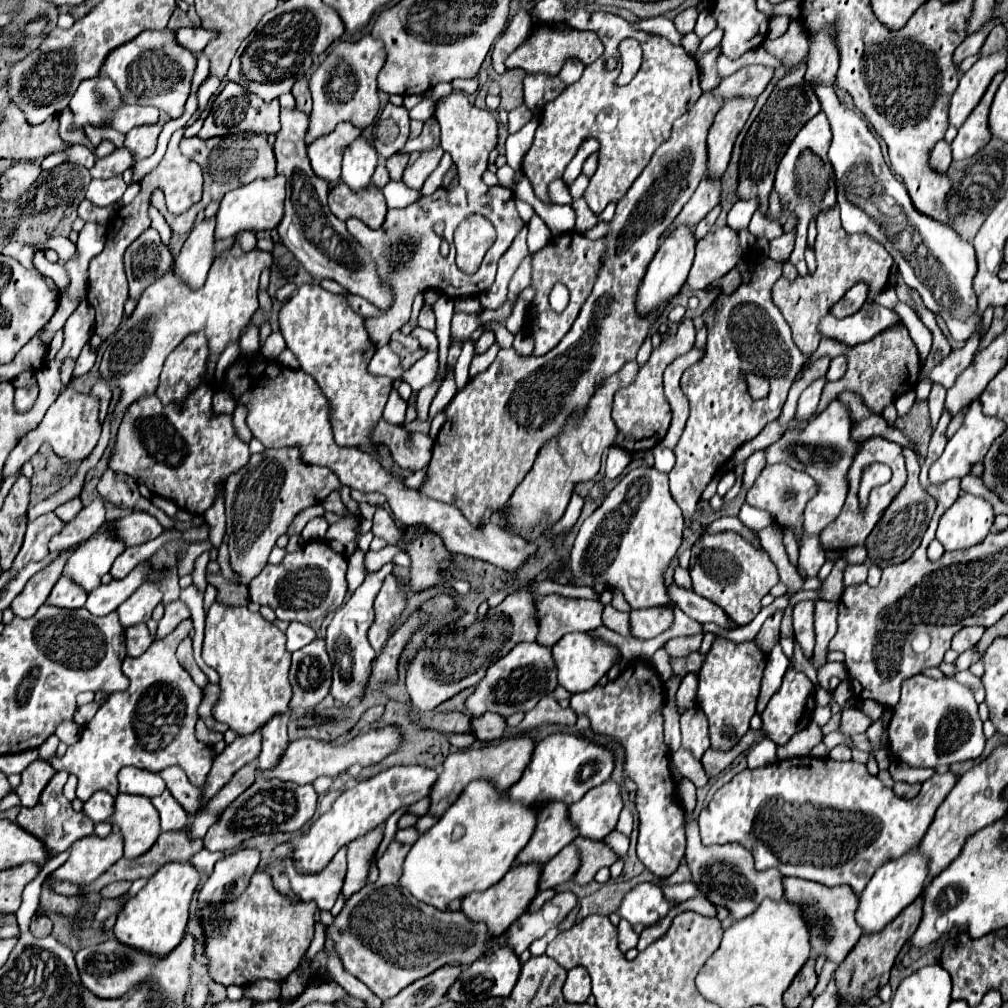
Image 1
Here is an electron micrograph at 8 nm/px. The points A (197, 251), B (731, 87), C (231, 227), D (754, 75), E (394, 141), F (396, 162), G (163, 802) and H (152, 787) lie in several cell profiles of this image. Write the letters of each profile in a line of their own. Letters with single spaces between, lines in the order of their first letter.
A
B D
C
E
F
G
H

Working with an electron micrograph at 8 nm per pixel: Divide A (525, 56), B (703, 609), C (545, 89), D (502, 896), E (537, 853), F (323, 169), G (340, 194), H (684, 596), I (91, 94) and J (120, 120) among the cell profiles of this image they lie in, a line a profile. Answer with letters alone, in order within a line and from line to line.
A
B H
C
D
E
F
G
I J

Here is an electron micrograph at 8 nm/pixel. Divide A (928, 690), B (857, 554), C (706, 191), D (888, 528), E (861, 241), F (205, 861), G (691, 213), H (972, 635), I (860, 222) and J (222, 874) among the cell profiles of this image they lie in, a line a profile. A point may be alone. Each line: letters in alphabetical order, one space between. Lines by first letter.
A
B
C G
D
E
F
H
I
J

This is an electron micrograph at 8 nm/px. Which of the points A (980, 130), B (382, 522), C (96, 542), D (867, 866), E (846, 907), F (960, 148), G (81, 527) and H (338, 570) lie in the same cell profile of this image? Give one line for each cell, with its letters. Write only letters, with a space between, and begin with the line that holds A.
A F
B
C
D
E
G
H

